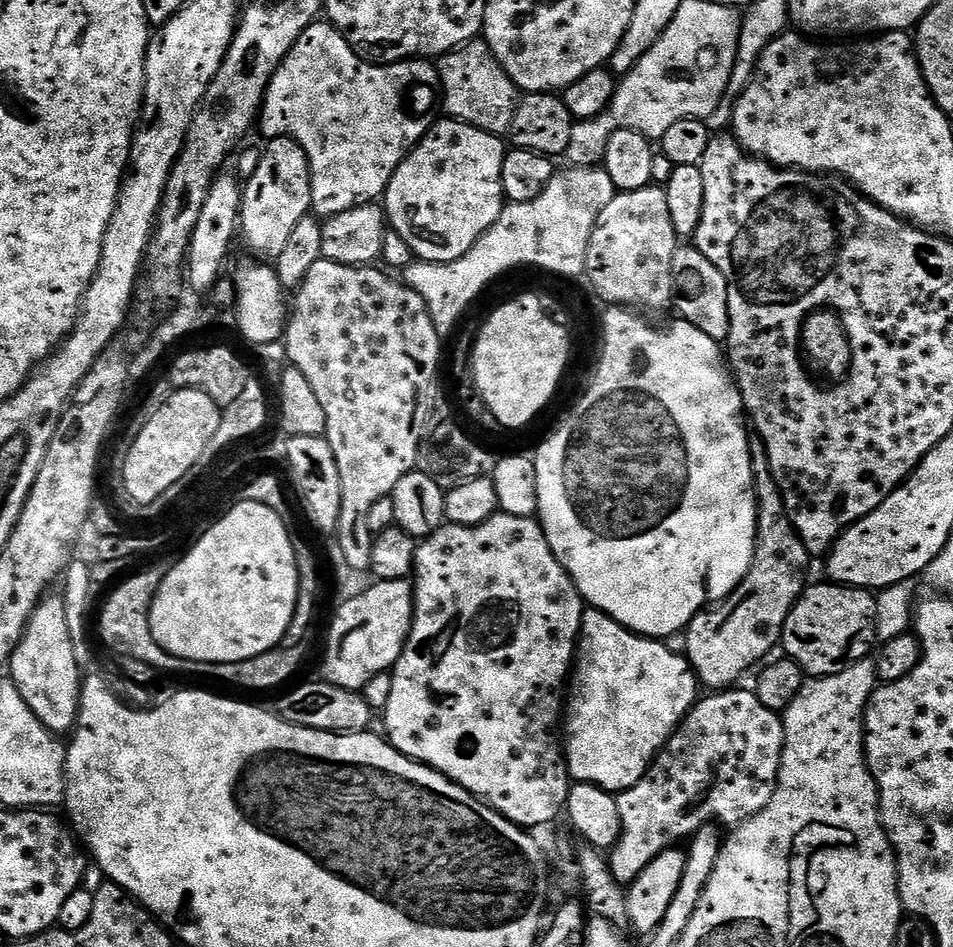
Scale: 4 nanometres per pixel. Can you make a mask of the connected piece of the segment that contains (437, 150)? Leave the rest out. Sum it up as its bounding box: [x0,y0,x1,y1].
[382,118,506,262]

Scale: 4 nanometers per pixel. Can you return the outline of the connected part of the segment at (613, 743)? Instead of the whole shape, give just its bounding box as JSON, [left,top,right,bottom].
[562,607,698,794]

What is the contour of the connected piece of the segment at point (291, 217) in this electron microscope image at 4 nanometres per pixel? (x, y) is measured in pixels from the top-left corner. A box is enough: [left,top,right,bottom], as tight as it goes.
[239,136,312,258]

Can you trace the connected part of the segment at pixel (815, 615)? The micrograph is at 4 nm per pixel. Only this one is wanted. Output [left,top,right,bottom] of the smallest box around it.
[782,582,877,678]

